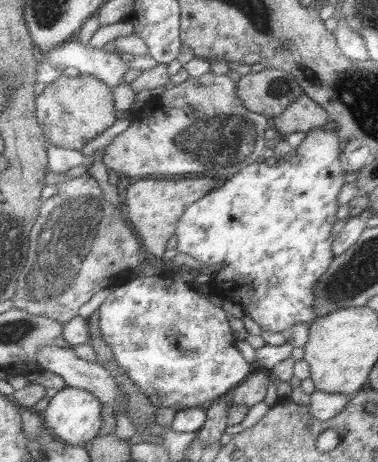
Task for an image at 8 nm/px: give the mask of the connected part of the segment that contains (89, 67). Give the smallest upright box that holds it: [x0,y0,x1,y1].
[37,38,130,88]

